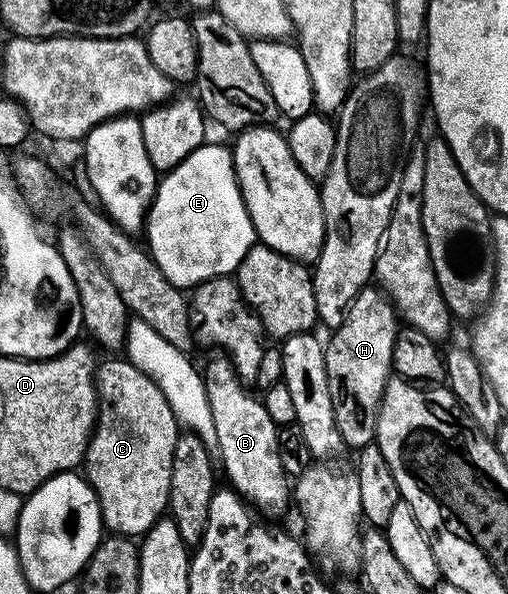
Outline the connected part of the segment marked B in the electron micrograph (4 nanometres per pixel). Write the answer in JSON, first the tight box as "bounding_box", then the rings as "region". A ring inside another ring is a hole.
{"bounding_box":[203,361,290,515],"region":[[[224,361],[220,375],[203,376],[206,397],[213,411],[219,443],[218,459],[224,462],[231,490],[264,515],[280,515],[290,507],[290,477],[284,471],[278,449],[277,424],[266,413],[263,402],[251,395],[236,375],[231,362]]]}

